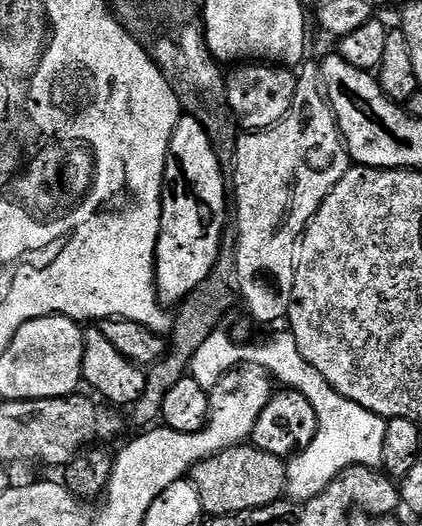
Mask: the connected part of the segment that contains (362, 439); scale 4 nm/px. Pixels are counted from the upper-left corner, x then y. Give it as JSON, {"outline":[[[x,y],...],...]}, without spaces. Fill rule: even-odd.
{"outline":[[[354,401],[349,413],[315,413],[317,434],[306,449],[287,465],[285,492],[290,501],[310,501],[341,476],[349,465],[381,465],[386,418],[375,415]]]}

